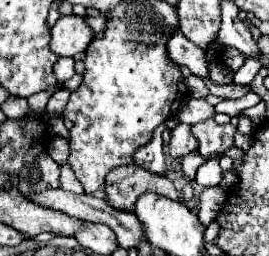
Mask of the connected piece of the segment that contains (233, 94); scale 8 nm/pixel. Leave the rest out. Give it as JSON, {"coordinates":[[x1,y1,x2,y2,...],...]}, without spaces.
{"coordinates":[[205,77,205,85,207,85,209,93,219,95,219,97,227,97,227,99,239,99,239,97,245,97,247,93,253,93,251,85,237,85,237,83,219,85,219,83,213,83,211,77]]}

